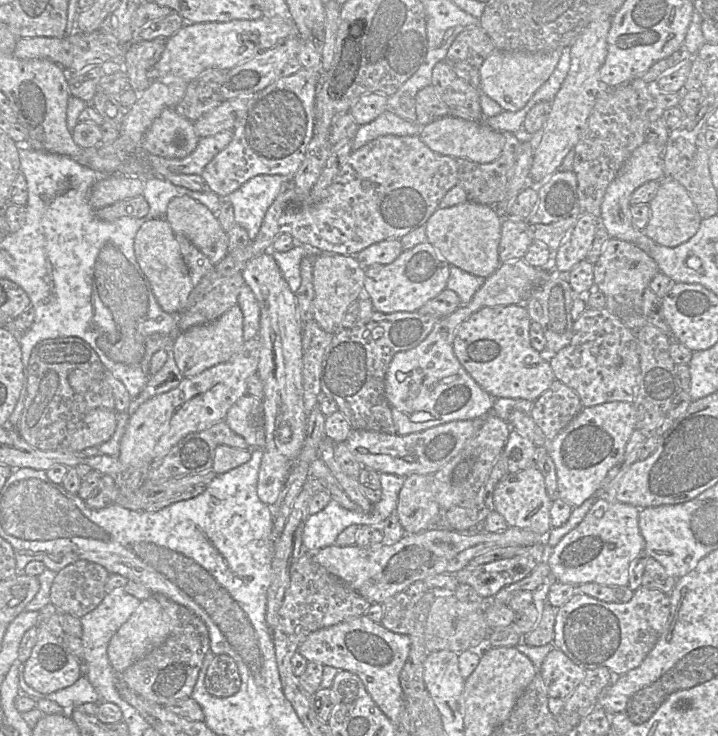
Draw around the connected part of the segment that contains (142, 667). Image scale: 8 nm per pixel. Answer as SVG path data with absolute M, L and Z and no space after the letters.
M152 595L151 597L153 596L172 620L171 634L162 644L118 674L118 680L122 680L146 700L167 708L171 703L191 696L204 658L210 651L210 639L206 625L192 611L165 596Z

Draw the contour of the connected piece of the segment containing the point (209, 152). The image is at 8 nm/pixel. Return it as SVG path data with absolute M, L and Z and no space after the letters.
M224 130L215 135L200 138L196 148L185 158L162 158L153 156L150 165L154 168L166 167L173 174L201 175L205 166L233 138L233 130Z

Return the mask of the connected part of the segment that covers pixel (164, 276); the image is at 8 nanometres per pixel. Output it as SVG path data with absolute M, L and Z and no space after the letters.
M164 218L145 221L135 236L134 253L162 310L169 314L178 314L187 305L194 286L182 258L175 232L168 221Z

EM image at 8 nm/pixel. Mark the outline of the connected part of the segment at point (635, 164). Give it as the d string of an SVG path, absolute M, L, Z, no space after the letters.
M647 142L637 147L626 160L614 180L608 186L602 204L600 223L611 237L629 241L649 254L652 241L642 229L637 228L631 217L631 195L642 184L650 180L662 180L665 176L665 167L662 154Z

